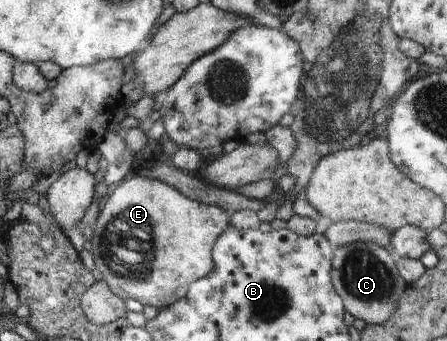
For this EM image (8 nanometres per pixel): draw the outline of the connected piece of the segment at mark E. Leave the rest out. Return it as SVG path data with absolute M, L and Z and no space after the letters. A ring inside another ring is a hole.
M131 174L126 179L124 179L119 185L116 185L114 189L111 189L109 194L106 196L107 200L104 202L104 205L101 205L101 210L97 216L95 225L93 226L94 238L92 242L92 250L94 256L94 262L96 269L102 273L104 282L109 286L111 291L123 300L132 300L140 302L144 307L150 305L156 310L160 310L164 307L169 307L172 303L183 299L190 288L190 285L194 281L198 281L206 275L210 275L210 271L214 269L214 263L212 262L211 252L218 239L218 235L222 235L230 225L230 217L226 214L226 211L223 211L220 207L208 205L189 197L186 197L183 193L180 193L173 186L164 183L163 181L157 179L149 179L146 177L140 177L140 175ZM132 253L138 253L134 259L140 259L140 263L132 265Z

